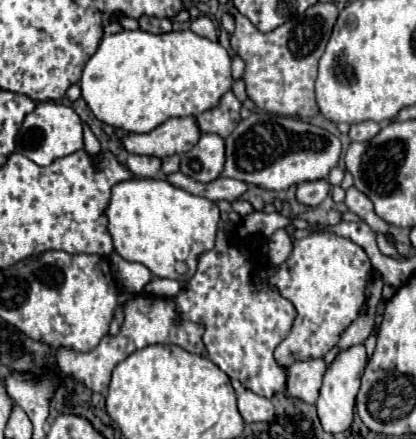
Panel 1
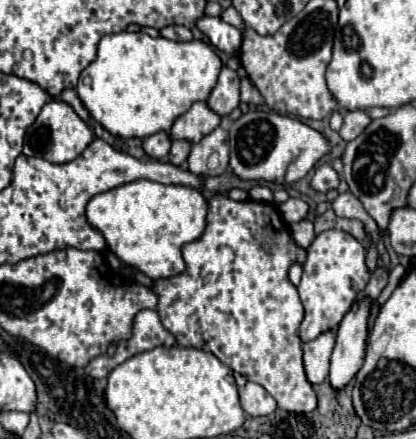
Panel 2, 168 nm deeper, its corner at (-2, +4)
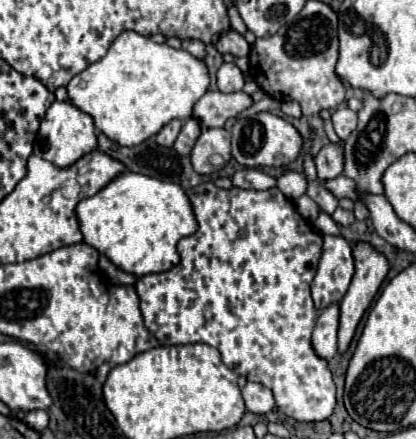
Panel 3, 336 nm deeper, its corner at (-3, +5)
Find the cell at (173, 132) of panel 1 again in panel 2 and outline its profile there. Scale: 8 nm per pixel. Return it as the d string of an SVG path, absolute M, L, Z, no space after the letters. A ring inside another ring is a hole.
M204 101L194 103L184 115L180 115L172 129L168 131L170 139L186 139L190 143L198 143L204 135L214 131L220 125L220 117L208 109Z

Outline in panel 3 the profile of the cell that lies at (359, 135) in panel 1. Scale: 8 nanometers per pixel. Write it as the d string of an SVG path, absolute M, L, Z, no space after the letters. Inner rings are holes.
M341 106L333 112L333 126L335 126L335 134L341 138L341 140L347 140L349 134L355 130L357 126L357 114L353 110L349 110L347 106Z

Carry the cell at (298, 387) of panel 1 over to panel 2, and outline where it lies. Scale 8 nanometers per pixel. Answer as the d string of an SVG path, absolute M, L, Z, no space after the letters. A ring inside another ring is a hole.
M322 333L314 341L302 345L304 349L304 371L310 385L320 385L328 377L330 353L334 349L334 333Z

